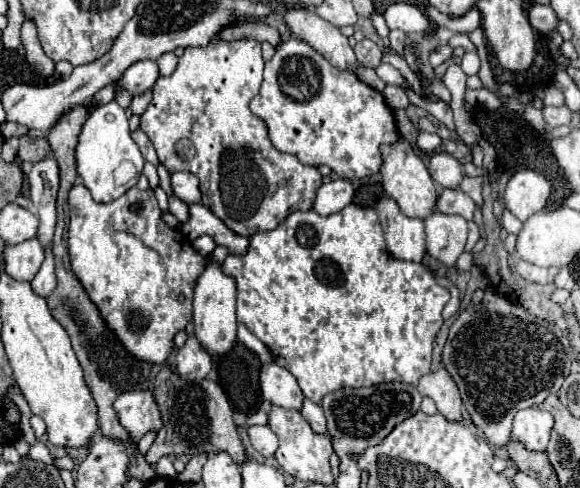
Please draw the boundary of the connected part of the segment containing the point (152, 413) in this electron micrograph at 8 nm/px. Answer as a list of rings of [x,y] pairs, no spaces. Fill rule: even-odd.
[[[129,391],[121,393],[115,401],[115,411],[121,425],[129,431],[131,439],[137,443],[147,431],[161,429],[161,413],[153,401],[151,391]]]

